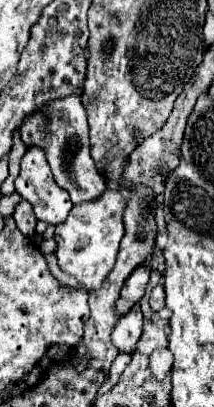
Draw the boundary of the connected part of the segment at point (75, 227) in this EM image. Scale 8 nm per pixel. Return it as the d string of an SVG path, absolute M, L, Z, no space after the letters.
M106 190L100 198L74 206L68 218L56 226L54 240L58 244L58 266L88 290L100 288L104 284L104 278L114 268L118 246L124 238L124 208L126 196L120 190Z

